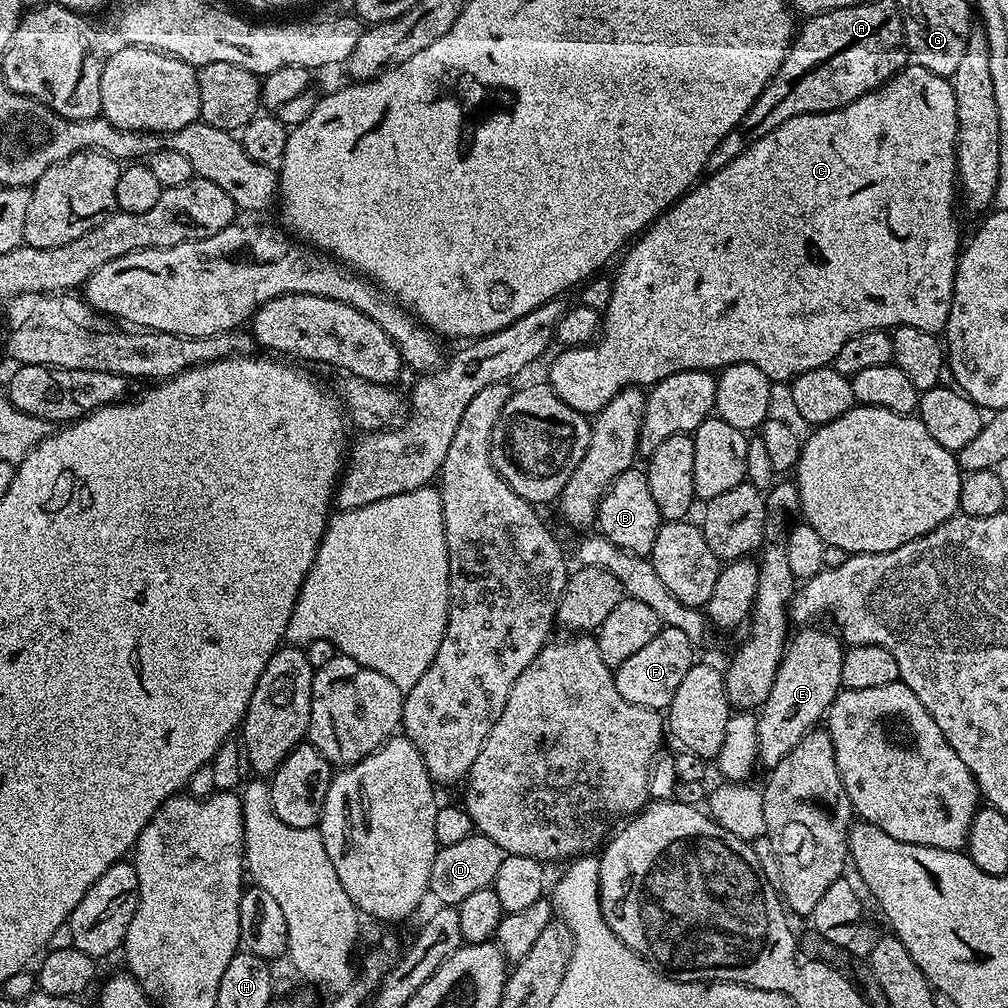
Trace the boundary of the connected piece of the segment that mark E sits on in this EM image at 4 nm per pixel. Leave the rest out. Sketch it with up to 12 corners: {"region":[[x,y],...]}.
{"region":[[835,631],[791,637],[760,705],[758,760],[772,769],[842,690]]}

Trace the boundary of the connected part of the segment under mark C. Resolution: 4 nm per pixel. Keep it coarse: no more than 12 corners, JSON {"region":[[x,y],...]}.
{"region":[[909,63],[705,175],[547,383],[948,324],[958,106]]}

